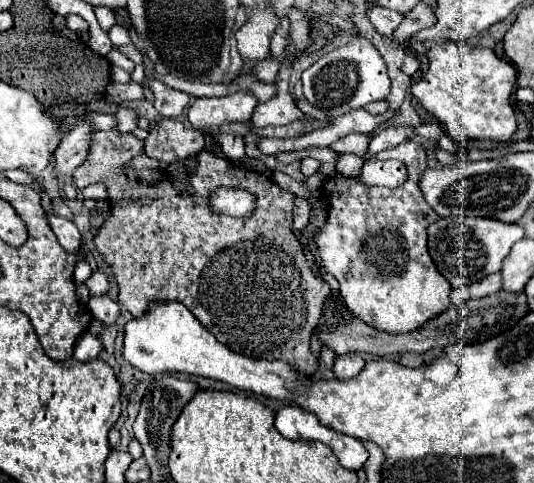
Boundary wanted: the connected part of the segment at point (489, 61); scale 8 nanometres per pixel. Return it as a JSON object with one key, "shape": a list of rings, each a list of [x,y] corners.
{"shape":[[[457,42],[431,46],[427,50],[427,60],[429,68],[425,76],[411,86],[411,94],[441,122],[441,128],[455,138],[455,142],[509,142],[515,136],[517,118],[511,106],[515,68],[509,62],[501,60],[491,48],[477,48]]]}

